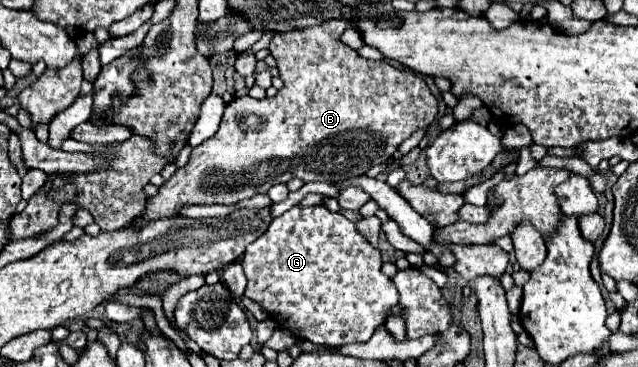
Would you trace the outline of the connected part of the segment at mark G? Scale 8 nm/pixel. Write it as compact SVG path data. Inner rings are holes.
M293 206L289 212L273 218L267 232L247 246L241 264L249 280L245 296L263 306L279 328L289 330L299 340L311 340L313 344L343 346L367 342L373 332L385 324L387 310L399 302L395 284L381 272L383 260L379 248L357 232L349 218L341 212L327 210L325 206Z

